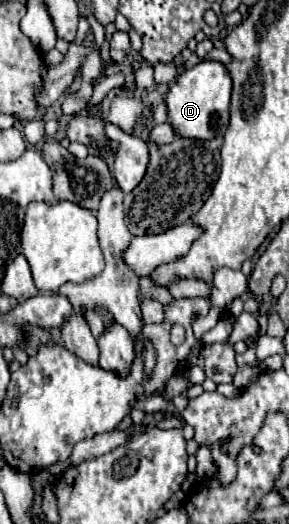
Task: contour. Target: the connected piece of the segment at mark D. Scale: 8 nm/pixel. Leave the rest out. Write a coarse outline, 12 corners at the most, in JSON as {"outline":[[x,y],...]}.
{"outline":[[220,61],[186,69],[166,93],[182,137],[222,137],[232,77]]}

